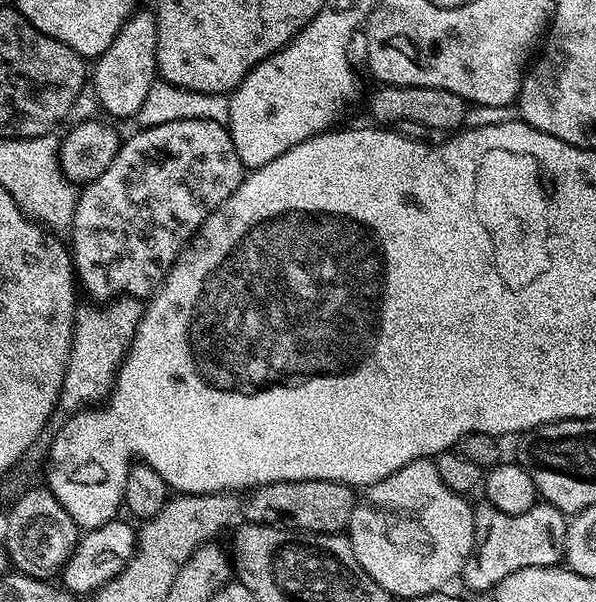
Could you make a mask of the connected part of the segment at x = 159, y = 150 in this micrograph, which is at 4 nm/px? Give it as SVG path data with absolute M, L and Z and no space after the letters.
M174 120L170 124L158 124L157 126L145 126L137 129L137 134L132 134L123 139L120 143L120 151L118 156L114 156L110 168L106 168L106 172L102 172L102 176L98 176L98 180L89 182L87 186L79 191L76 199L76 207L74 208L74 216L70 227L70 235L72 234L72 242L70 241L70 253L72 255L72 265L74 267L74 277L78 283L79 289L89 294L91 301L96 304L107 304L113 298L121 296L125 298L147 299L156 293L156 289L160 287L168 269L176 262L176 257L181 250L188 245L189 240L195 234L197 228L225 202L230 195L240 187L240 183L246 177L246 168L242 164L242 160L238 156L238 152L232 143L232 137L228 135L227 125L219 122L211 122L210 120Z

